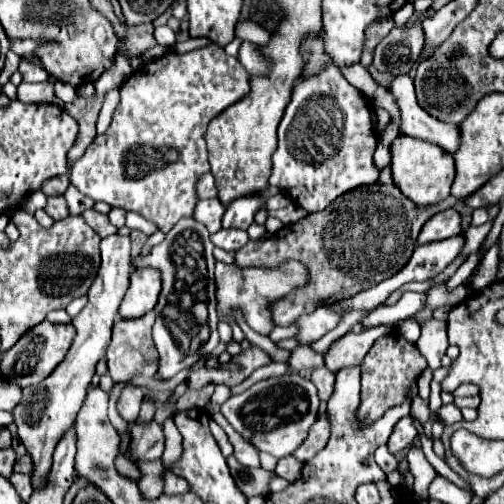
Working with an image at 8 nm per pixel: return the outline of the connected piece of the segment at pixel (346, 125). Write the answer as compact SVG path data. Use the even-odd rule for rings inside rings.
M329 67L295 85L291 101L279 123L279 147L273 155L273 175L269 183L283 189L293 199L293 203L301 205L303 209L311 213L323 211L339 195L359 185L377 181L379 171L373 165L375 147L377 147L377 133L371 125L367 97L357 87L349 85L337 67Z

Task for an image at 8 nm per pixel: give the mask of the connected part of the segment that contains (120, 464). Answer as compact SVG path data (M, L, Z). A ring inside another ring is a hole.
M119 455L119 457L117 457L115 466L122 475L131 477L131 479L135 479L137 482L139 481L141 477L139 469L134 463L127 460L124 455Z

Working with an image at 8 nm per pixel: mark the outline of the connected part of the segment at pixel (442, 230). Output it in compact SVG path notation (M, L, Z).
M445 209L437 215L433 215L433 219L429 219L425 223L425 227L421 229L421 235L417 237L417 245L425 245L425 243L433 243L433 241L443 241L455 235L461 235L461 215L457 209Z

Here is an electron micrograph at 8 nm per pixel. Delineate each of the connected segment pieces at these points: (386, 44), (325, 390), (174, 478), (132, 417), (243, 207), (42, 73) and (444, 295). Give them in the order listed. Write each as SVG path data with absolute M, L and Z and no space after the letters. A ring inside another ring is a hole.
M421 19L405 27L393 27L389 35L375 47L373 65L393 77L409 73L419 61L423 43L425 37L421 29Z
M327 367L315 369L315 371L311 373L311 381L313 381L313 385L317 387L319 397L321 397L323 401L327 401L329 395L331 395L331 391L333 391L333 379L335 379L335 375L333 375Z
M171 471L165 472L165 475L163 475L163 480L164 480L163 492L166 494L175 495L190 491L190 486L188 482L182 477L175 475Z
M125 385L123 391L121 391L121 397L117 401L117 411L119 415L127 421L127 423L135 423L137 417L139 417L139 407L141 407L141 401L143 401L145 393L139 385Z
M263 195L235 199L223 215L223 229L247 229L253 223L253 215L263 207L263 203Z
M21 59L19 71L23 75L23 81L27 81L27 83L43 83L43 81L49 81L49 73L41 65L33 65L33 63L25 61L25 59Z
M441 283L441 285L429 289L427 301L425 301L423 309L419 313L415 313L415 319L417 319L417 323L425 323L437 307L441 307L441 305L457 305L463 299L465 299L465 287L457 287L453 293L447 293L445 283Z

